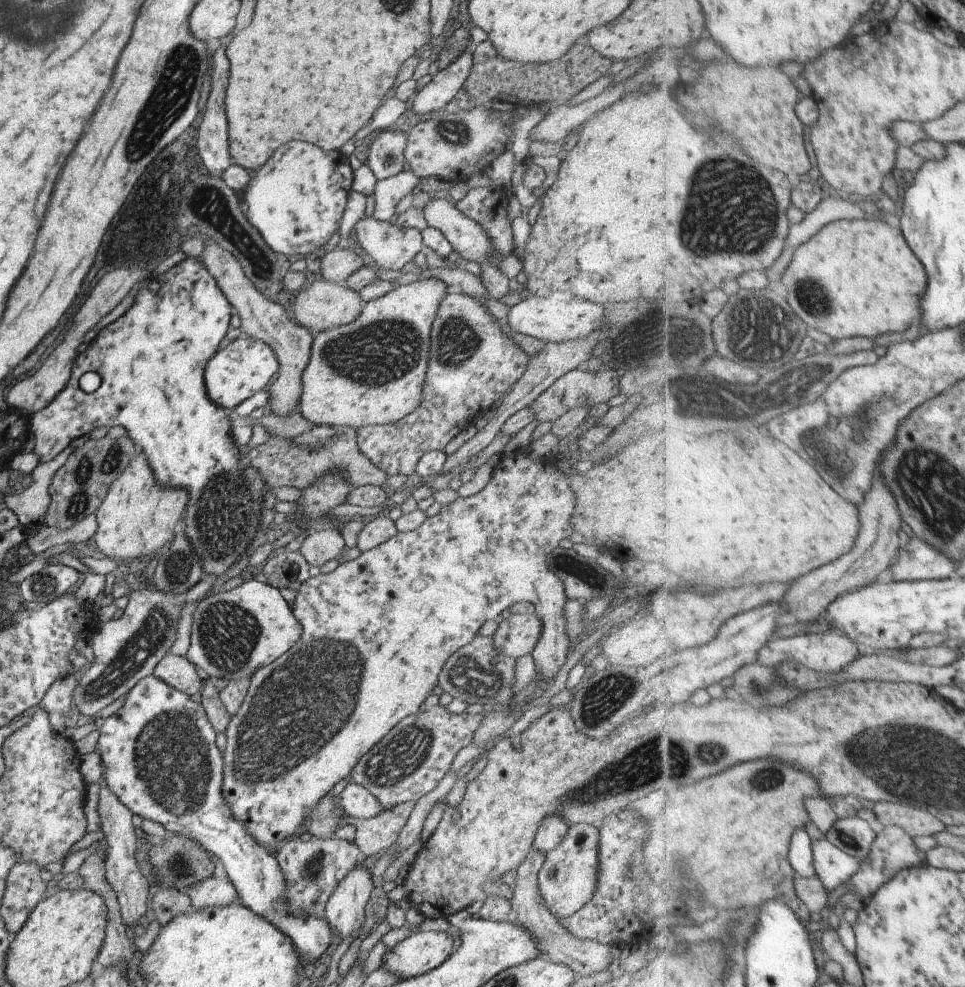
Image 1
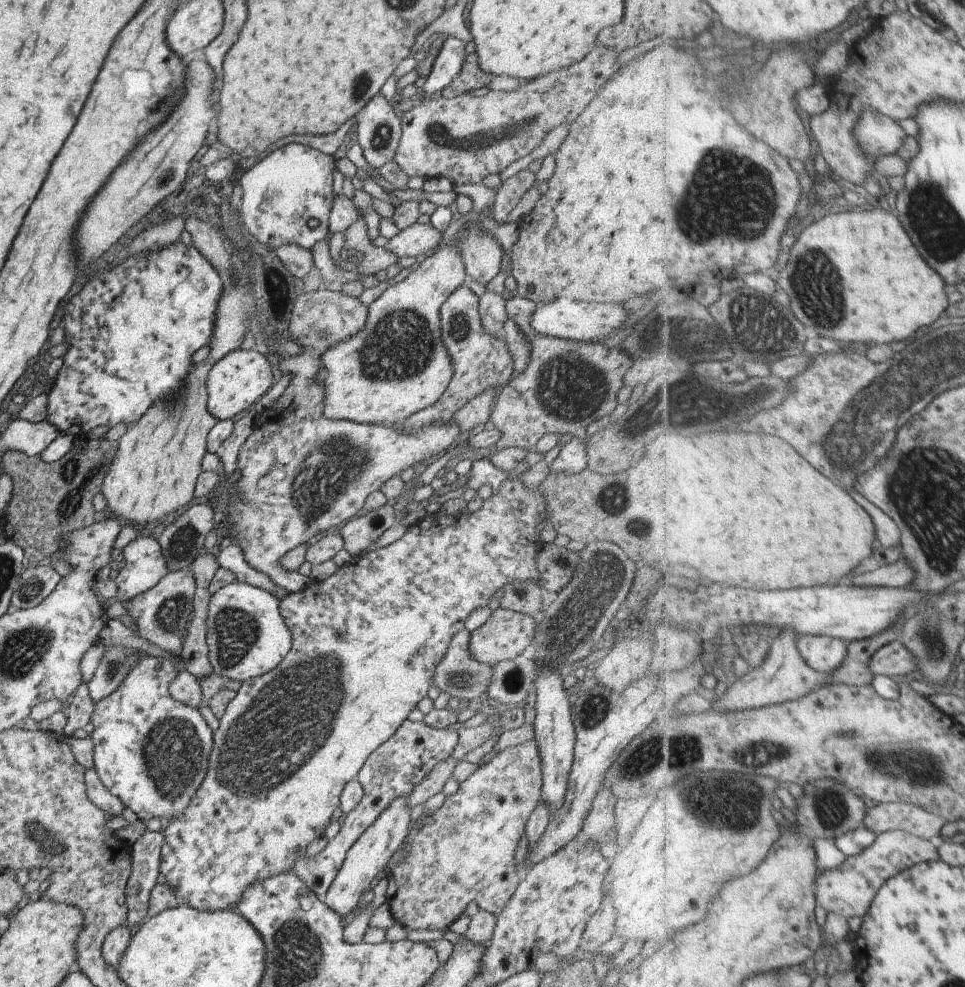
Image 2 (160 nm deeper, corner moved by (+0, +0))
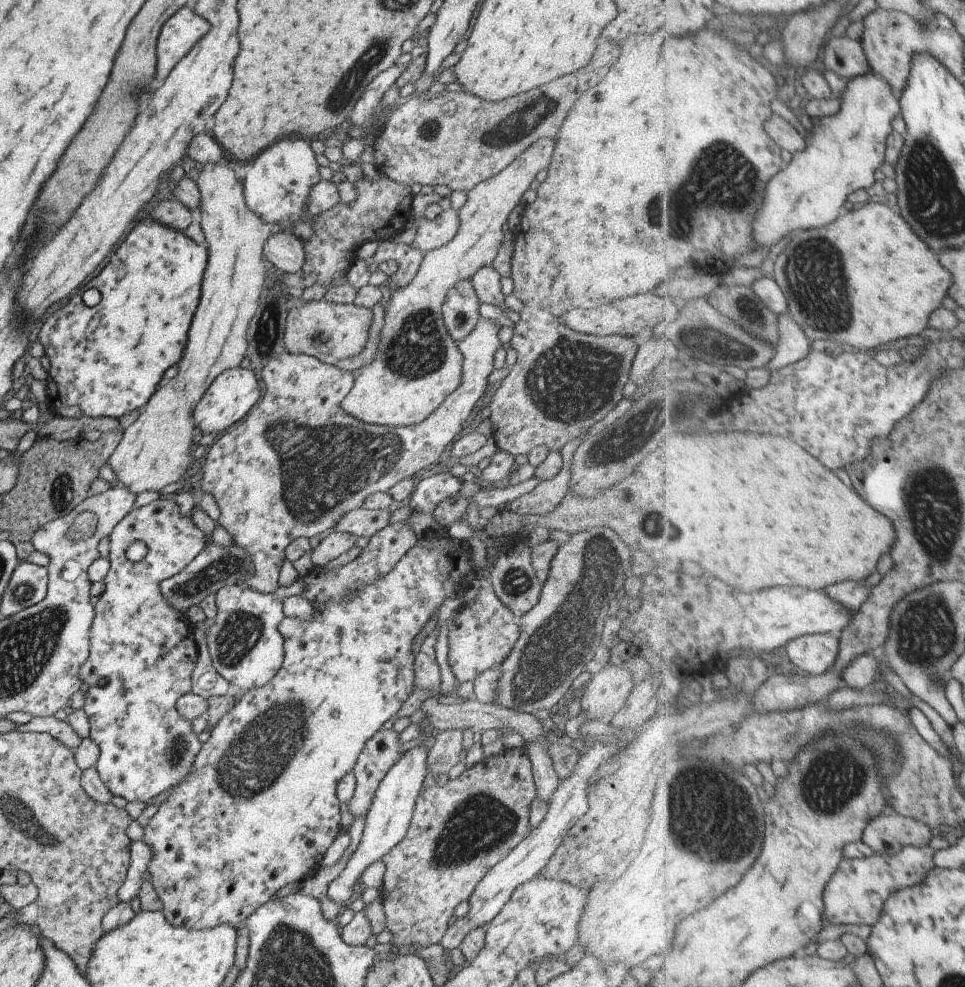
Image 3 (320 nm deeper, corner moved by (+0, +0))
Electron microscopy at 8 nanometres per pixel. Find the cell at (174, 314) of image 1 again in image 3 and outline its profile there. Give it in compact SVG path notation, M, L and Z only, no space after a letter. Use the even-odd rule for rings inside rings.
M143 217L139 219L135 226L127 232L127 236L119 242L117 250L113 252L113 256L109 258L109 262L99 270L97 276L93 276L84 286L84 290L95 288L101 290L99 302L92 307L87 307L81 301L81 292L69 298L69 302L53 312L48 319L41 324L39 332L37 332L37 340L43 346L44 354L49 361L49 370L47 372L47 398L46 404L52 410L54 415L61 415L64 417L107 417L116 418L126 412L131 412L139 406L143 406L146 400L153 394L155 384L159 382L161 375L167 368L171 368L173 364L177 364L181 350L185 346L185 338L187 338L187 328L191 322L191 316L195 312L197 300L199 300L199 286L201 284L201 277L207 262L207 254L205 254L205 246L202 243L195 243L187 236L183 235L177 229L165 226L153 219Z

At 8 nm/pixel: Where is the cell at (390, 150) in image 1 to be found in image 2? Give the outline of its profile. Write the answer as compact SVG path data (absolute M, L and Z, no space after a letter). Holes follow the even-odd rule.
M375 94L354 117L356 143L369 167L377 169L392 160L400 137L400 119L383 95Z

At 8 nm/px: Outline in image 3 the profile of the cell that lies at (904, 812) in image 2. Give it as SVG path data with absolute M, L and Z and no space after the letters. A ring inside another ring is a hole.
M899 812L892 816L881 815L865 829L863 841L876 854L896 855L905 850L906 845L927 847L933 834L930 826Z

